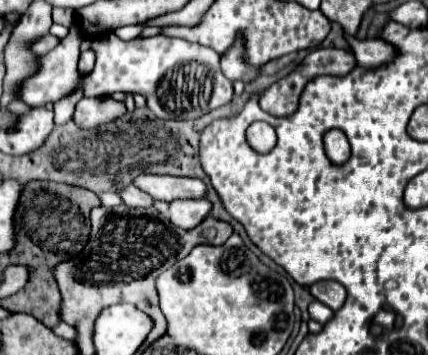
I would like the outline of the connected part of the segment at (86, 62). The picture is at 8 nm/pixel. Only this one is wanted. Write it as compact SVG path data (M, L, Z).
M89 48L85 52L81 52L81 60L79 60L79 70L83 70L85 74L93 70L93 64L95 64L95 52Z

